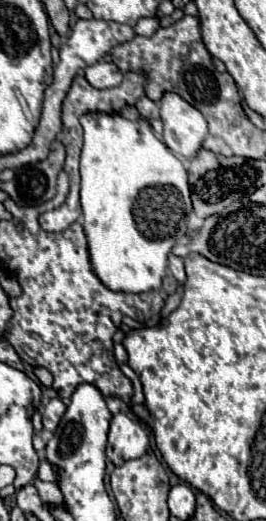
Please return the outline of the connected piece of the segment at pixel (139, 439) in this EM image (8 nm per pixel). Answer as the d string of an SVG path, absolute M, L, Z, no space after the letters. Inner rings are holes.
M116 413L112 417L106 455L116 467L124 465L130 459L142 457L148 445L150 445L148 431L138 421L134 421L132 417L124 413Z

